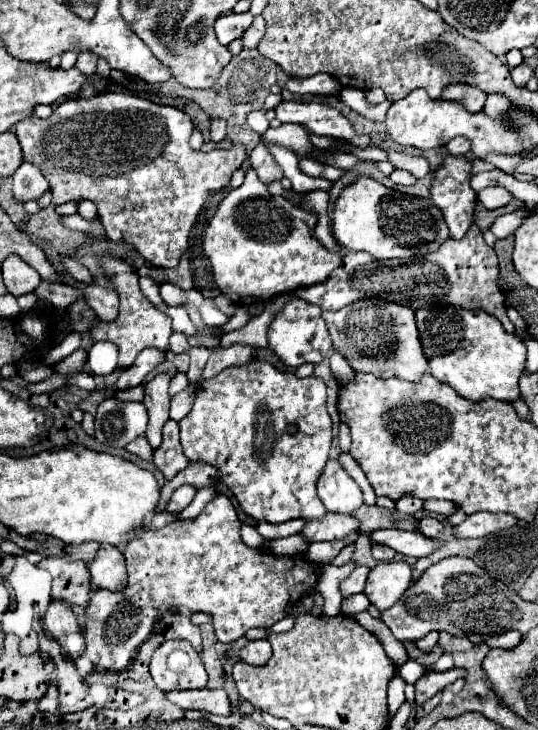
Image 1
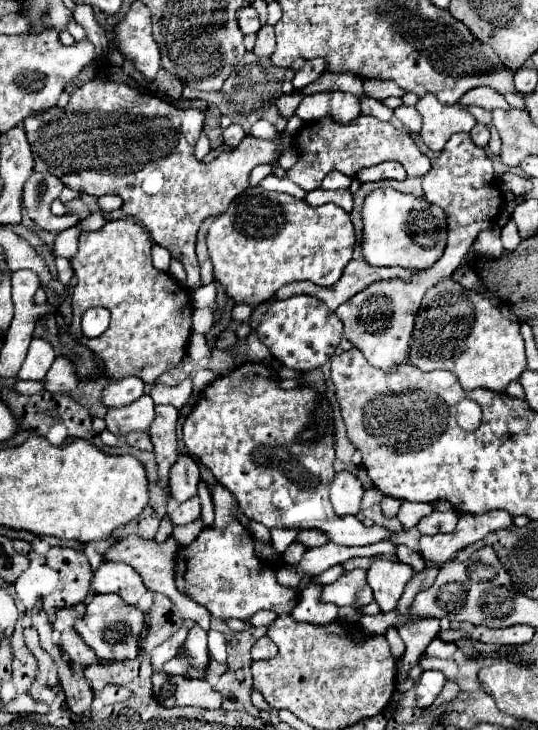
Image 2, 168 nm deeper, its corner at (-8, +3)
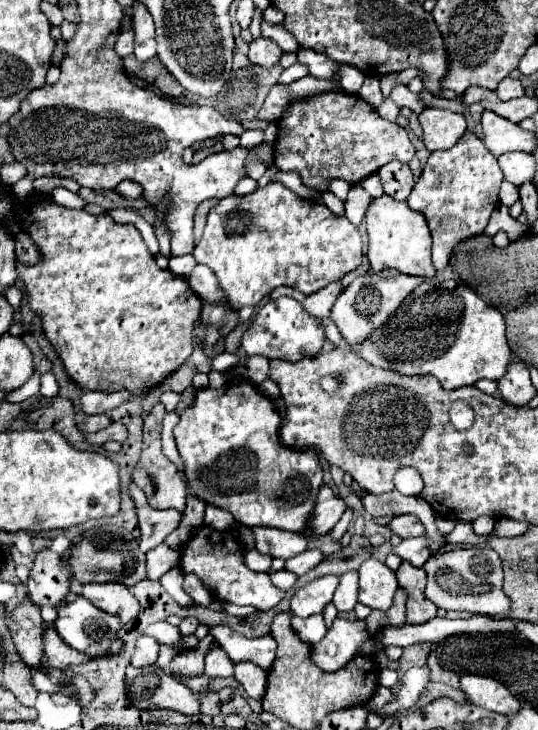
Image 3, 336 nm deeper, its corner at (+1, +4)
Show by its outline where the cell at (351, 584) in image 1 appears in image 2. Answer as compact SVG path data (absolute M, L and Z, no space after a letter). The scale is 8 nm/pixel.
M353 569L349 573L341 575L335 583L325 585L325 591L323 591L321 599L329 601L329 603L335 603L339 607L341 605L349 605L351 609L361 613L361 607L357 603L357 591L367 585L365 575L367 575L365 569Z

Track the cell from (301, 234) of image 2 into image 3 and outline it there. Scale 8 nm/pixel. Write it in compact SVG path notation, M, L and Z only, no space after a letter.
M270 182L248 196L228 196L220 200L210 210L204 236L196 244L192 256L198 264L206 264L214 270L222 290L230 298L230 304L240 310L244 306L258 306L278 286L292 286L304 294L312 294L342 280L362 264L362 238L348 218L338 218L324 204L314 206L296 196L284 184Z

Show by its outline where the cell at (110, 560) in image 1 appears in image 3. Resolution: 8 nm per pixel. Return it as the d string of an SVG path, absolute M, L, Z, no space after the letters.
M118 582L86 584L82 588L82 596L88 598L100 610L120 618L122 624L134 620L140 612L140 604L134 598L134 594L124 584L118 584Z

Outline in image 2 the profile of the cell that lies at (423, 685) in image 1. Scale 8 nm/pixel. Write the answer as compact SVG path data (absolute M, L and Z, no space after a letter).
M423 671L419 685L417 685L417 707L419 709L429 707L437 699L437 695L441 693L445 681L447 679L441 671Z

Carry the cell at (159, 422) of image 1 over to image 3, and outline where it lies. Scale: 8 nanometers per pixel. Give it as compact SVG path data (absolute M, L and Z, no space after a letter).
M156 404L152 408L152 412L146 416L144 420L144 450L142 456L134 468L134 482L144 490L148 504L156 510L168 510L174 508L178 512L184 510L186 506L186 482L182 478L182 474L178 472L178 468L162 454L162 442L160 442L160 432L162 432L162 418L164 418L166 410L162 404Z

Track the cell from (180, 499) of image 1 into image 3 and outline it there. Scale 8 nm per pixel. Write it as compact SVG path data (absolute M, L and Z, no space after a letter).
M130 482L130 496L134 500L138 528L142 532L140 550L148 552L164 542L164 538L178 526L182 514L176 510L154 510L152 506L148 506L144 492L134 482Z

